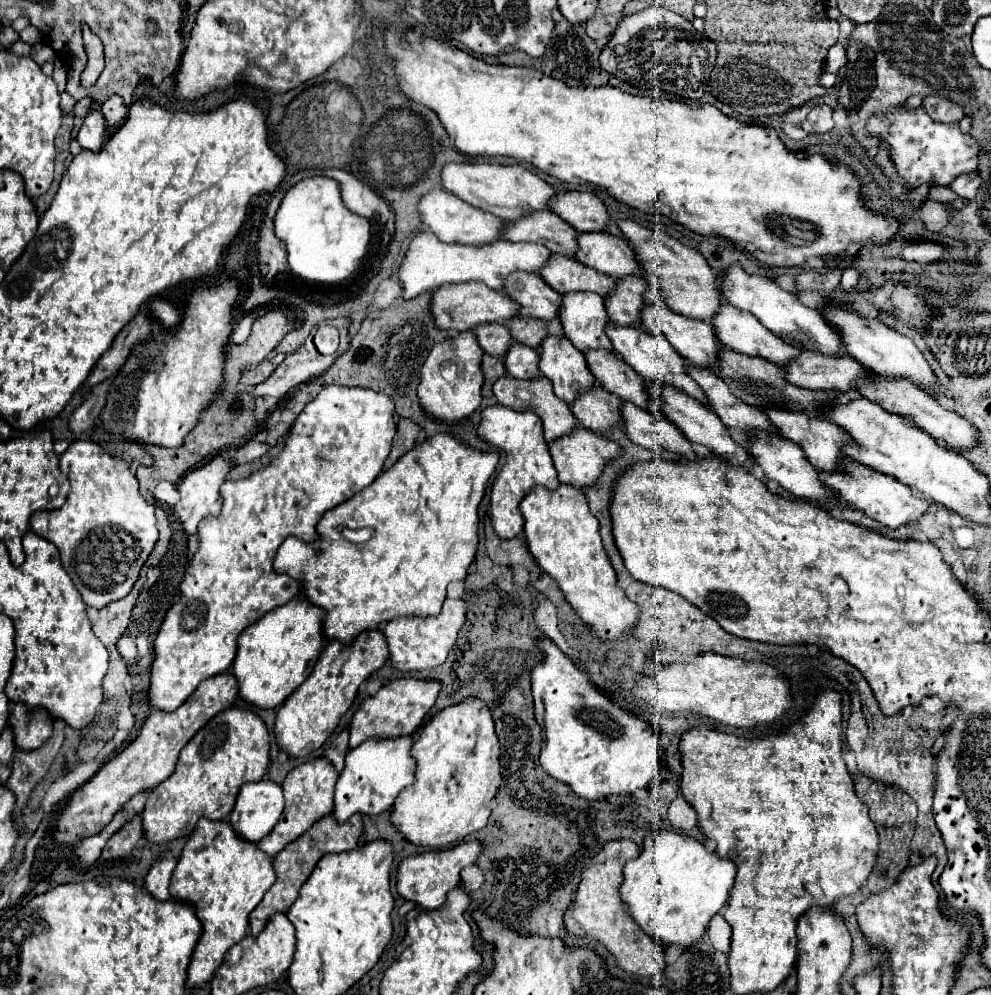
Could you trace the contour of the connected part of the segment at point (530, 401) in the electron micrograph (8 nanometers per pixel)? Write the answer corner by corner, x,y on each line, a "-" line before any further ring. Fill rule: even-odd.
505,375
505,377
499,377
495,383
493,383
493,395
497,397
497,401
505,407
511,407
511,409
517,409
517,411
533,411
535,415
541,417
543,421
543,435
545,435
545,441
553,441
565,433
569,433
577,419
575,415
571,413
571,407
557,399
557,395
553,393
553,387
549,383
549,379
545,377
537,377
537,379
529,379
529,381
521,381
521,379
513,379
511,375

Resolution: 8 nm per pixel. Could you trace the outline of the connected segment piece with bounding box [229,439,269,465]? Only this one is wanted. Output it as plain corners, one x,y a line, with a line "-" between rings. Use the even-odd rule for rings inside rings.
251,439
251,441
249,441
249,443
245,443
243,447
239,447
239,449
231,451
229,459
231,459
235,465
251,463
251,461
255,461
255,459
263,457
267,451
269,451
269,445
265,445
265,443
257,443
257,441
253,441
253,439

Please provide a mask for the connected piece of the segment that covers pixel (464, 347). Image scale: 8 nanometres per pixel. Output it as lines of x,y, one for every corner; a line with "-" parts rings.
471,331
459,333
455,339
445,339
435,345
421,367
421,383
417,389
423,411
441,421
461,421
469,417
481,405
481,357
483,349

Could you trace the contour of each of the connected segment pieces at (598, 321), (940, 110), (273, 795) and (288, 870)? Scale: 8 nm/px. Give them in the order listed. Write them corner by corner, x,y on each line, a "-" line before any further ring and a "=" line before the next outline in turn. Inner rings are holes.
577,291
577,293
573,293
573,295
561,295
559,321
561,321
561,325
563,325
565,337
567,337
579,351
587,351
587,349
609,349
609,351
613,351
611,341
609,341
607,335
605,335
607,313
605,313
605,305
603,305
603,297
601,297
601,295
593,295
593,293
589,293
589,291
=
929,95
923,99
925,111
941,123
951,123
951,121
961,121
963,119
963,107
959,103
951,103
951,99
945,99
941,95
=
245,783
237,795
229,823
241,839
257,843
277,825
283,805
283,791
277,783
=
331,815
323,817
321,821
317,821
307,833
303,833
299,839
295,839
293,843
289,843
281,853
277,853
277,857
273,859
273,869
275,869
275,875
277,875
277,881
275,885
265,893
265,897
261,899
261,903
255,907
255,911
251,911
251,919
249,919
249,925
251,925
251,935
257,937
263,927
267,925
267,921
275,915
275,913
283,913
287,911
297,895
299,895
299,889
301,885
307,881
307,877
311,875
311,871
315,869
317,861
327,855
327,853
343,853
343,851
351,851
359,845
359,839
363,835
363,821
361,821
361,815
353,815
351,819
355,819
355,825
353,823
343,823
339,825

